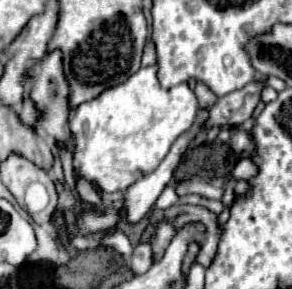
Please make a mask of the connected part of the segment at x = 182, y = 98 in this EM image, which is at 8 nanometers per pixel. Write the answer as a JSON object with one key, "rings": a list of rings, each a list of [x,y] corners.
{"rings":[[[157,65],[141,67],[125,83],[105,89],[93,103],[77,107],[69,121],[69,145],[73,149],[75,179],[85,179],[99,191],[125,191],[139,177],[157,169],[175,139],[197,117],[197,99],[187,83],[163,89],[157,81]]]}

